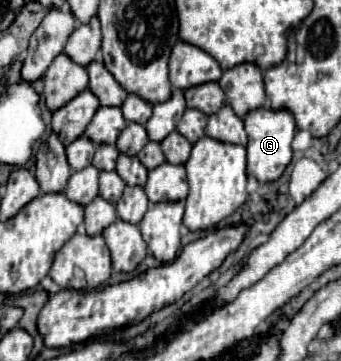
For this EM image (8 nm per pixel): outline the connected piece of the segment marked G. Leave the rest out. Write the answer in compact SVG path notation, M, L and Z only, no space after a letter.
M257 108L245 114L245 130L249 136L247 142L247 174L255 176L259 182L277 180L287 164L291 162L291 140L295 136L295 118L289 110L273 110L273 108Z

